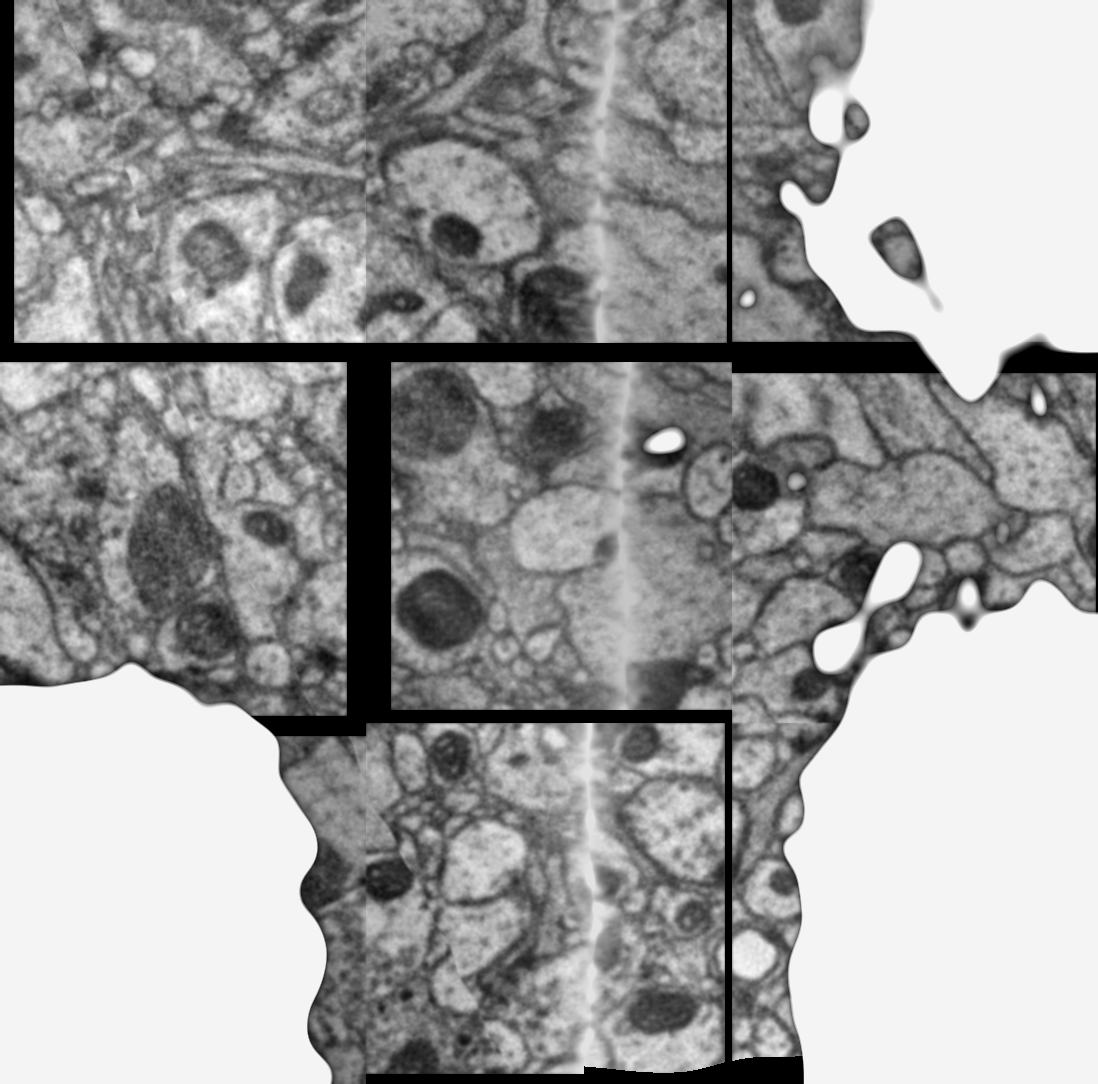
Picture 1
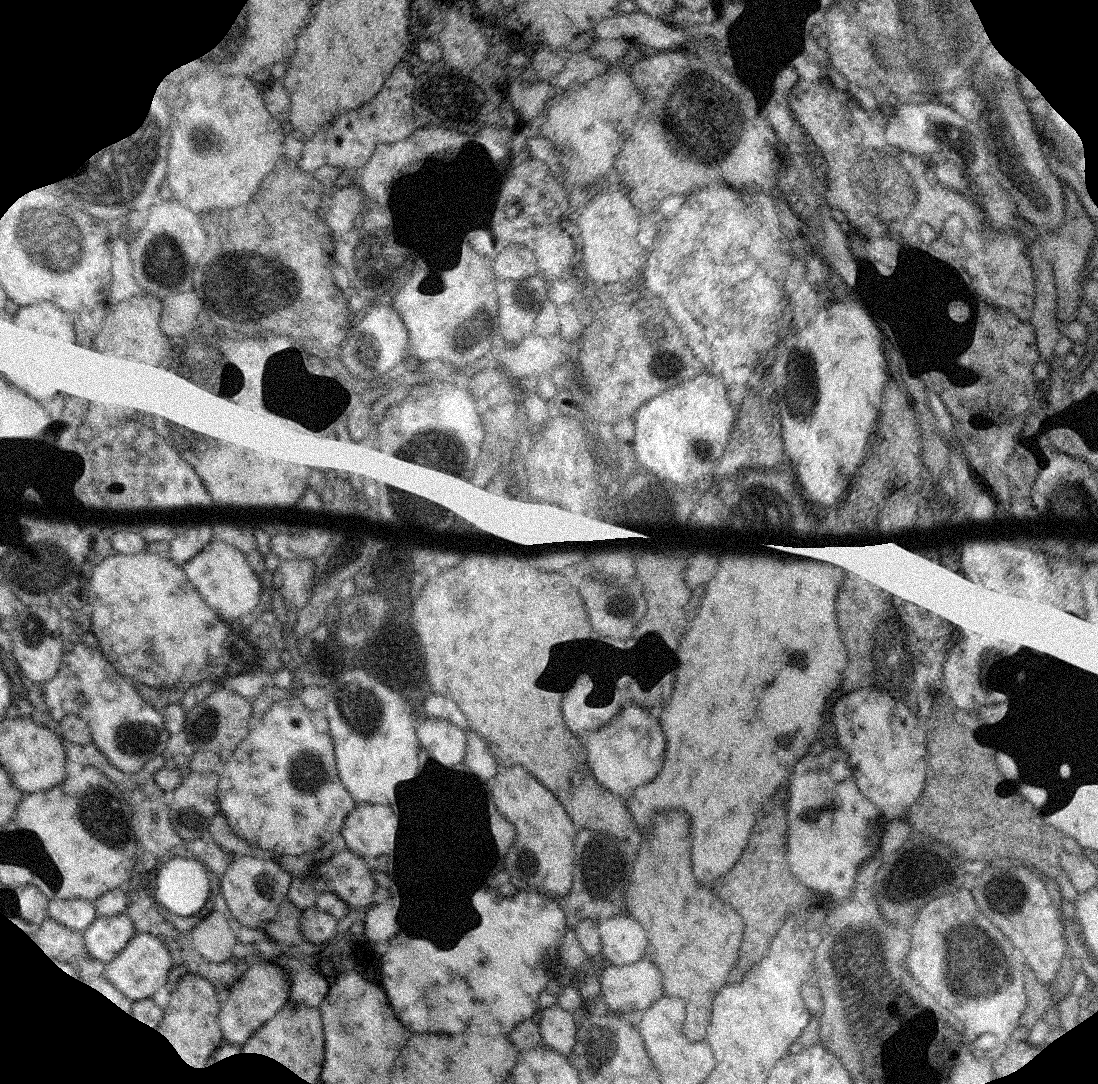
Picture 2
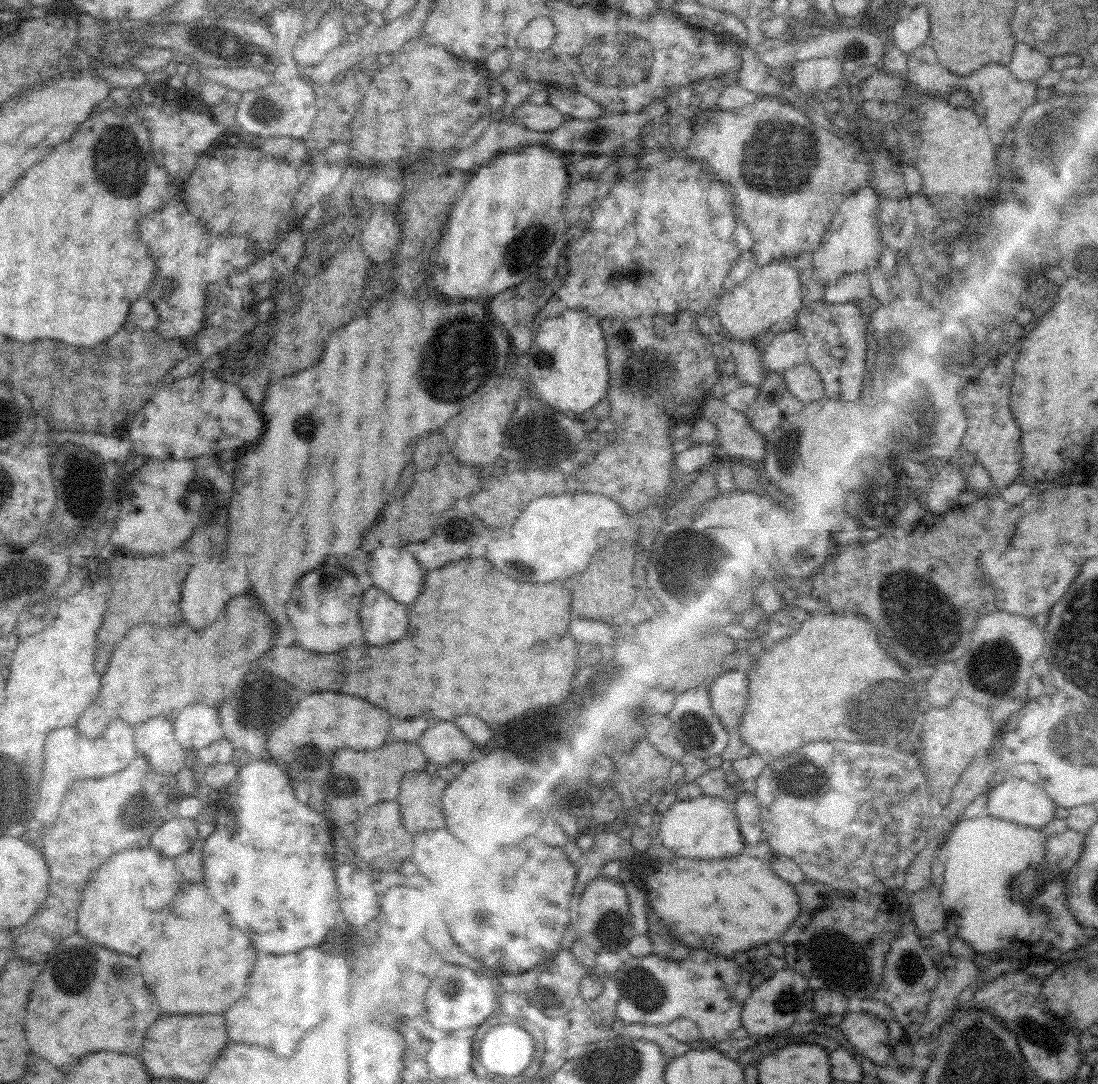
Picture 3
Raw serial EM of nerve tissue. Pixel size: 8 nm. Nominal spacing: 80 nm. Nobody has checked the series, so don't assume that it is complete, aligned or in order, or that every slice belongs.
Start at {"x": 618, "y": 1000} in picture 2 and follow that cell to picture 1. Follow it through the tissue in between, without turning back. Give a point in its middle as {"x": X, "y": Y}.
{"x": 967, "y": 559}

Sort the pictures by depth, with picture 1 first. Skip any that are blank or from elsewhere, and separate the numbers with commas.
1, 3, 2

